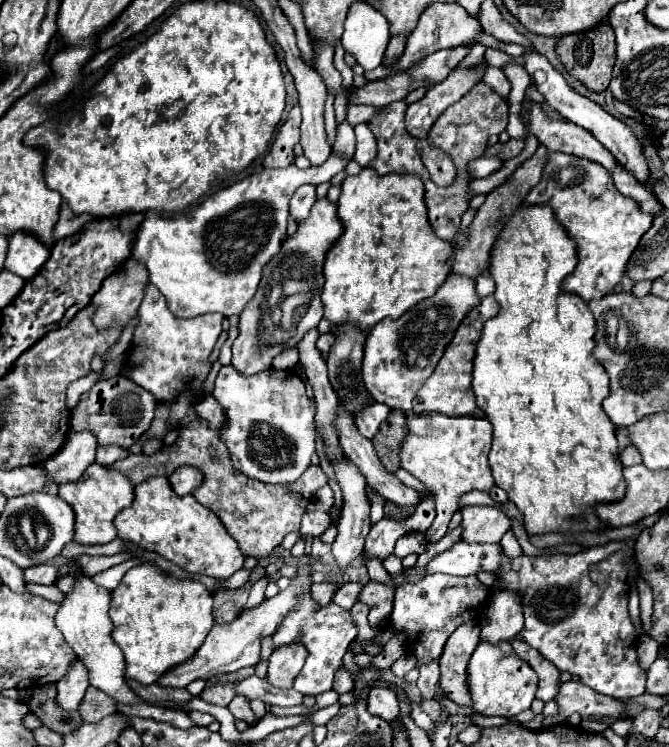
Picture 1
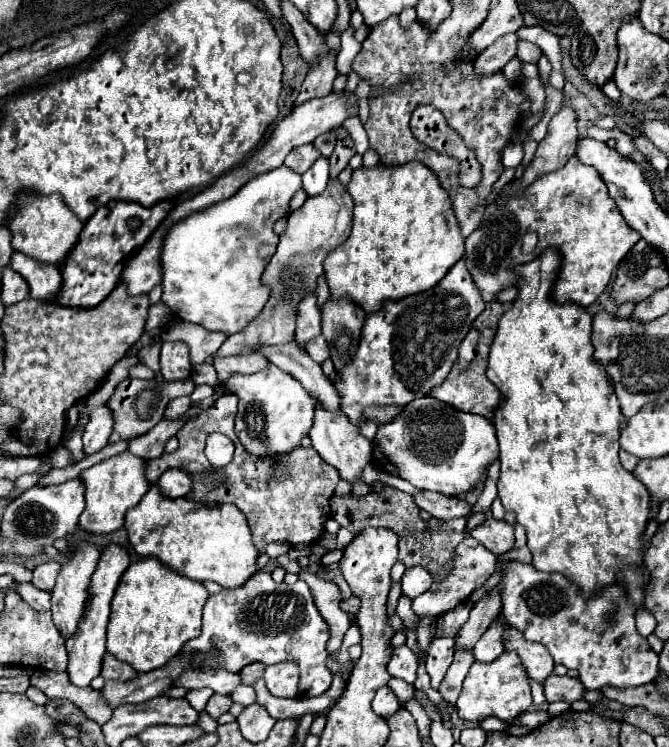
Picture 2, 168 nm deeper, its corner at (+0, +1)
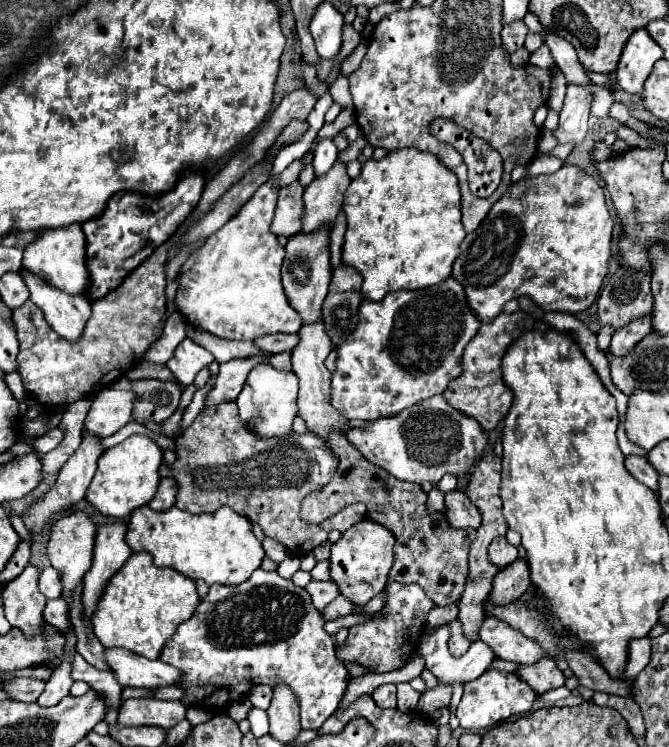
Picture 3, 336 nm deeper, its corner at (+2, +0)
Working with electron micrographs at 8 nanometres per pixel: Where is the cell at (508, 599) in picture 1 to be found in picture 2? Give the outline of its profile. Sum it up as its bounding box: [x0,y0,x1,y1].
[475,619,507,663]

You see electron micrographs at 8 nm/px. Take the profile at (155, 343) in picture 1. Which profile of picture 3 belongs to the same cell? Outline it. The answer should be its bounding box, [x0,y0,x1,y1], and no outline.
[165,338,215,386]

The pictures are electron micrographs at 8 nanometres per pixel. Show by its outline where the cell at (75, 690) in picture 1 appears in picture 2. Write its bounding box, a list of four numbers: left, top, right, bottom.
[67,543,131,687]

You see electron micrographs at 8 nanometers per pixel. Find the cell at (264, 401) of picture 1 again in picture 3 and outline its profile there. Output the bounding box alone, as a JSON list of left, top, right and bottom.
[237,364,297,438]

